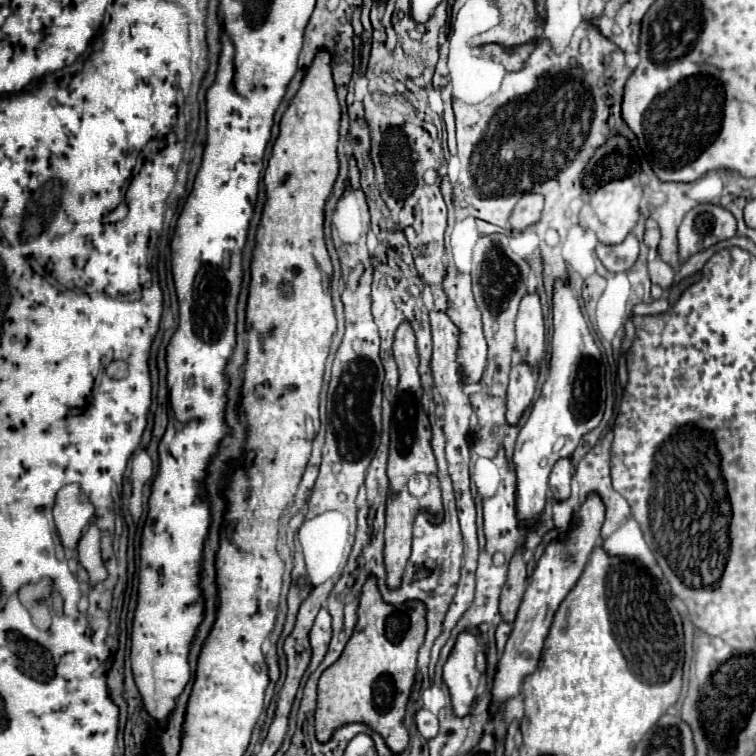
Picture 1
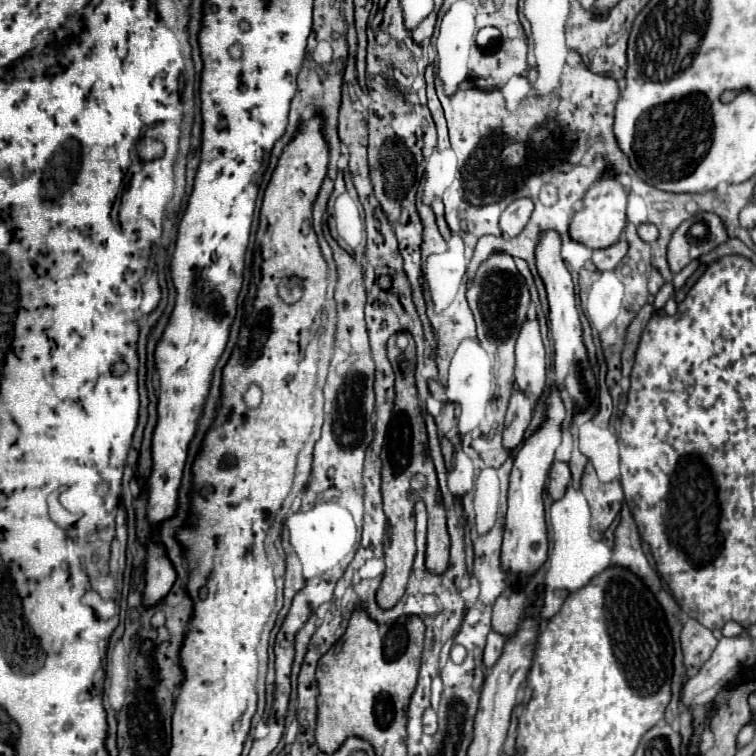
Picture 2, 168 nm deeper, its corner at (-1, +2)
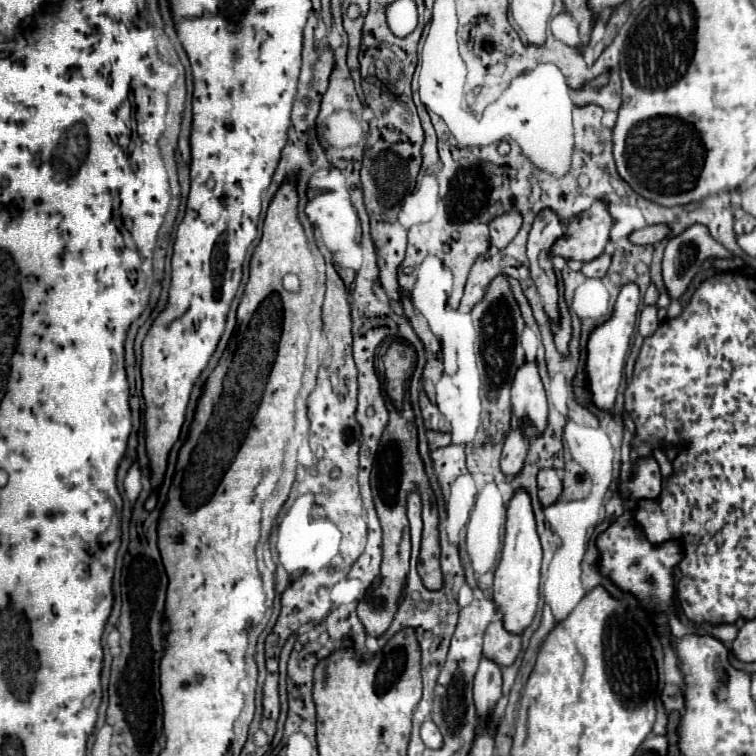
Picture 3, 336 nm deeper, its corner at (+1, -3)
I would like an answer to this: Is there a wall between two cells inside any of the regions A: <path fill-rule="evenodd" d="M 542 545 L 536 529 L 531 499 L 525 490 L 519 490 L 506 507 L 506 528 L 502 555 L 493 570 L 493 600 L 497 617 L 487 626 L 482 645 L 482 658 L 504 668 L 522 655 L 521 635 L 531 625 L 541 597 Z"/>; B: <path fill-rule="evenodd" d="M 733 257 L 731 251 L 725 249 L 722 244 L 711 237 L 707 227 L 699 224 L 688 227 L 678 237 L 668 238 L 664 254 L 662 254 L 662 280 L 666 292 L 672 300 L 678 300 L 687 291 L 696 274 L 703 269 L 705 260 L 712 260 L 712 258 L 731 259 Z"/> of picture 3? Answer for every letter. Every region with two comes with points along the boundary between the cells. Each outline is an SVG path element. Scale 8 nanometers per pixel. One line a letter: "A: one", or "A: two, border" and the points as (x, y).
A: two, border (498, 615), (505, 629), (520, 636)
B: one

